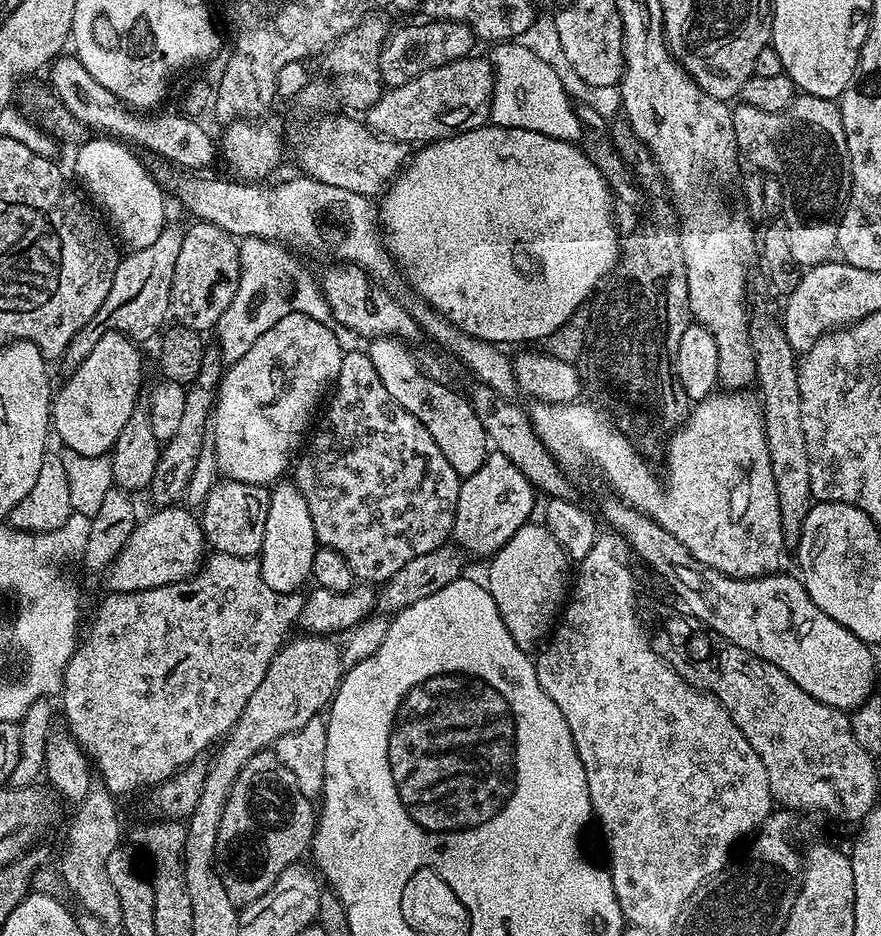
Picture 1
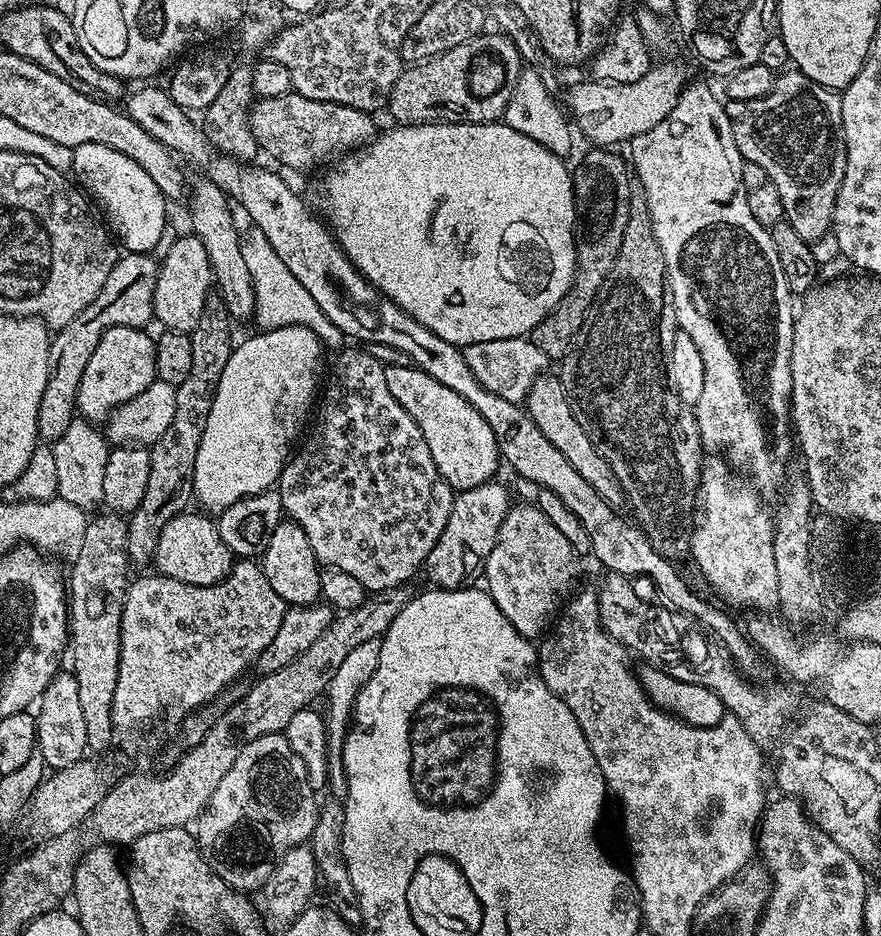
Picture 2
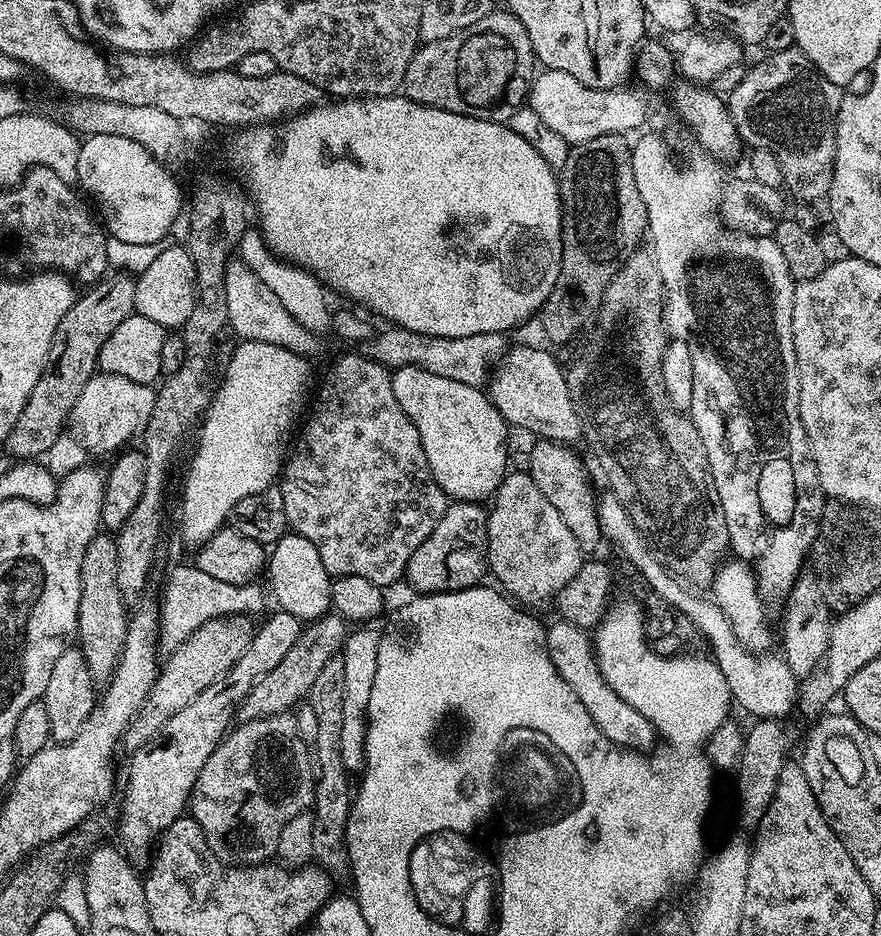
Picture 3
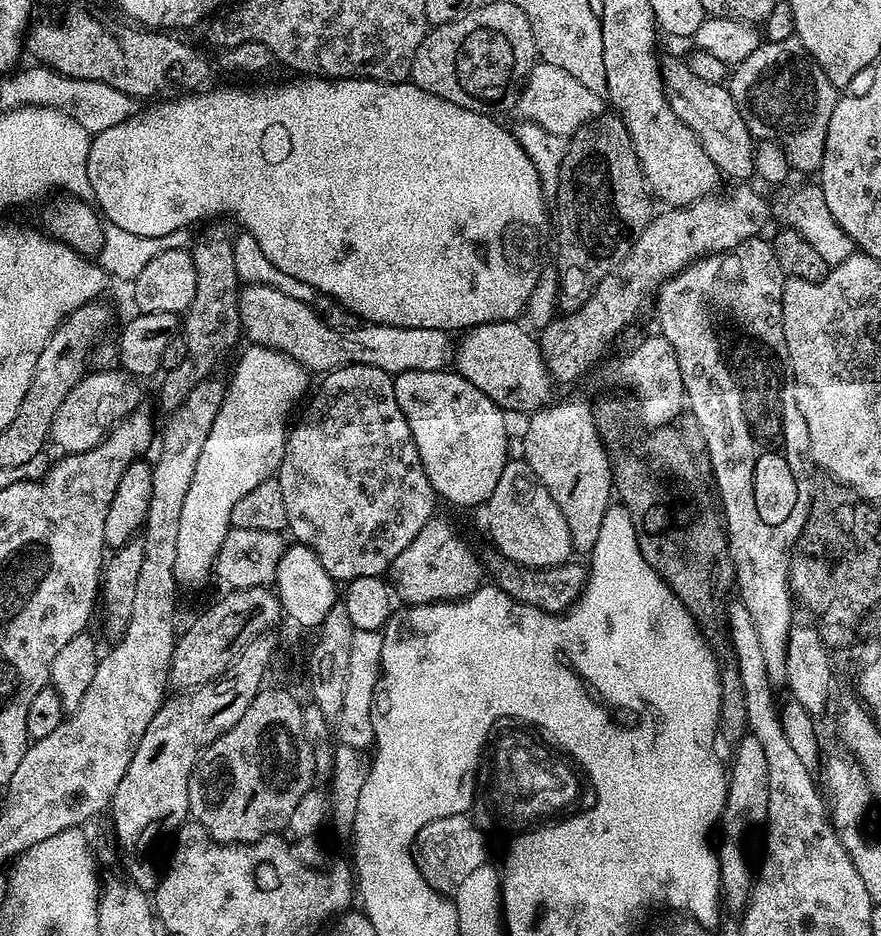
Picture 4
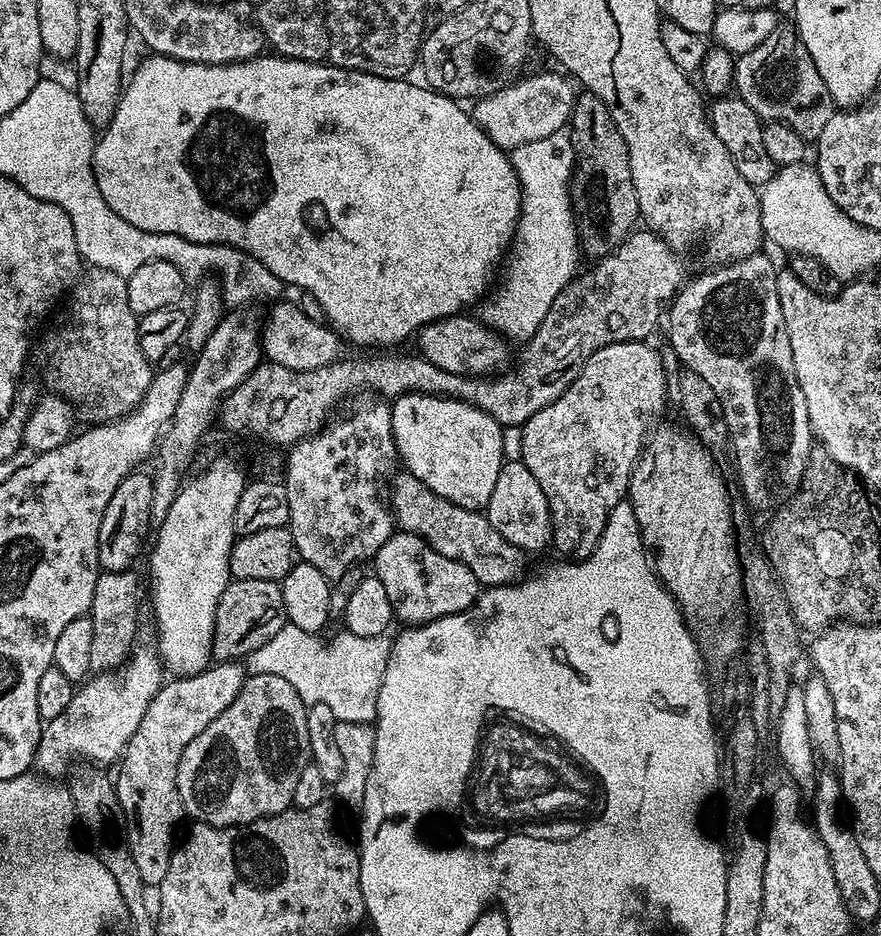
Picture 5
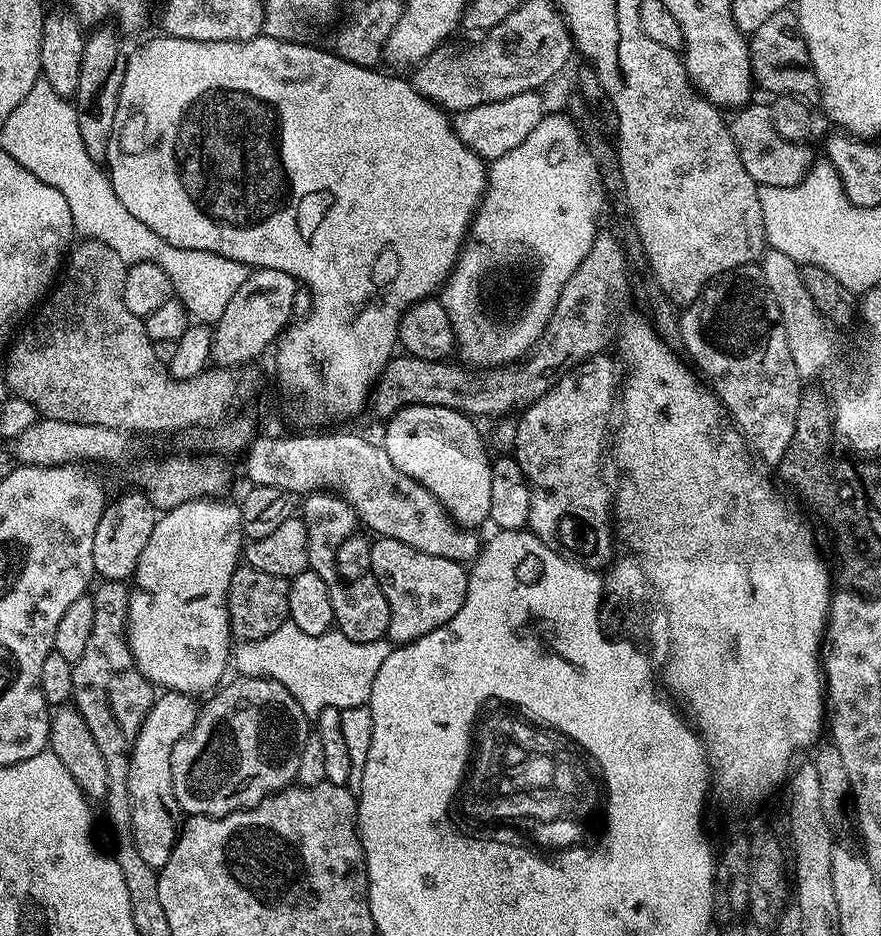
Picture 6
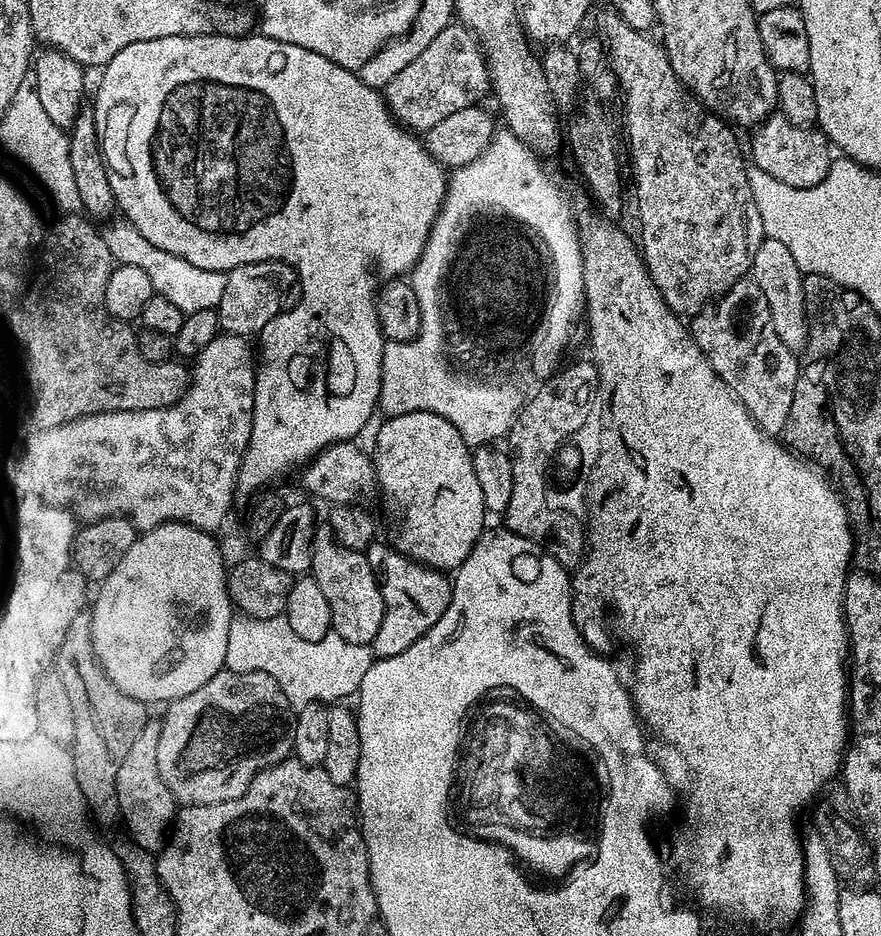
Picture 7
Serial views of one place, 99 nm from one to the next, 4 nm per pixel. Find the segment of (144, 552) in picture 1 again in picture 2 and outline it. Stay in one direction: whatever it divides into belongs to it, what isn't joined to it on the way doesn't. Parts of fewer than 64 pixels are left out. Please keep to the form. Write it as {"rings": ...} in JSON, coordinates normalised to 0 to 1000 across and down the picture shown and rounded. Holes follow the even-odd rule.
{"rings":[[[218,546],[204,547],[198,553],[193,553],[193,558],[188,558],[179,575],[176,610],[180,614],[192,615],[202,622],[220,626],[246,624],[263,611],[266,601],[263,584],[251,575],[250,568],[245,565],[245,556],[240,550]]]}

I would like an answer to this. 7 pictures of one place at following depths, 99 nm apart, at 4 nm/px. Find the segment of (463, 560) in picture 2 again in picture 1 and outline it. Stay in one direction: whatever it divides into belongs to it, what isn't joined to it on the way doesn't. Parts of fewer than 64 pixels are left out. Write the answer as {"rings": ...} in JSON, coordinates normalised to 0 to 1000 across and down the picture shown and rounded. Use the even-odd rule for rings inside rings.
{"rings":[[[555,482],[547,498],[543,498],[538,506],[526,510],[522,514],[512,576],[532,595],[562,594],[563,589],[574,583],[574,579],[583,575],[593,561],[605,554],[604,542],[608,538],[608,530],[611,531],[610,522],[604,520],[597,506],[593,506],[593,502],[588,502],[588,498],[583,498],[579,489],[574,489],[574,485]]]}

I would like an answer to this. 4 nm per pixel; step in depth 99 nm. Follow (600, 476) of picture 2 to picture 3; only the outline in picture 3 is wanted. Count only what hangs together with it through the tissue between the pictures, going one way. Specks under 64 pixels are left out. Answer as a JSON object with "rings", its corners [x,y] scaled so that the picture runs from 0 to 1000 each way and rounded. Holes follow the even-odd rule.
{"rings":[[[586,372],[581,377],[578,375],[562,390],[552,419],[558,433],[570,442],[573,453],[582,458],[596,457],[605,462],[605,467],[615,470],[649,476],[653,470],[659,469],[661,463],[658,448],[647,425],[645,403],[638,389],[636,393],[635,387],[621,376],[623,373],[617,372]]]}

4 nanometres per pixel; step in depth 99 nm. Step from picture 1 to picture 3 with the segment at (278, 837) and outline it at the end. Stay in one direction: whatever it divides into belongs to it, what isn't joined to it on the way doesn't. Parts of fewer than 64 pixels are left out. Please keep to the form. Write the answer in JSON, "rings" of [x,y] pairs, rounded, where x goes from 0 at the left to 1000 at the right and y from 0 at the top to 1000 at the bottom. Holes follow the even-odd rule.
{"rings":[[[330,760],[317,761],[302,767],[292,769],[281,769],[260,781],[259,785],[251,791],[250,796],[238,806],[234,818],[225,827],[225,831],[218,841],[218,854],[216,856],[216,871],[219,876],[225,878],[234,900],[238,904],[241,911],[259,925],[285,925],[288,923],[305,922],[313,915],[313,905],[316,904],[316,894],[320,887],[325,887],[325,878],[329,878],[335,872],[342,872],[343,869],[351,866],[354,862],[354,854],[359,850],[360,826],[356,824],[356,808],[352,802],[352,796],[345,792],[343,784],[338,784],[338,771]]]}

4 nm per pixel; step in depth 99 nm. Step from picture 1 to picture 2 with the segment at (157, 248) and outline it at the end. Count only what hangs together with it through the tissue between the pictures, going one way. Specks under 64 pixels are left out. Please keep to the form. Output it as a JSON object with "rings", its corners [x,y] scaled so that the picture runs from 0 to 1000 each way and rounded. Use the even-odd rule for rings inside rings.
{"rings":[[[145,269],[137,272],[129,288],[125,288],[125,297],[120,297],[120,306],[116,306],[111,318],[107,318],[107,323],[102,323],[102,327],[98,327],[93,335],[89,335],[58,360],[54,369],[54,407],[48,421],[48,434],[43,434],[47,471],[60,472],[68,469],[82,449],[89,444],[89,412],[93,408],[98,387],[102,387],[102,378],[107,378],[107,370],[116,365],[116,357],[120,357],[120,353],[129,348],[167,351],[168,345],[174,345],[173,324],[180,287],[178,275],[167,269]]]}

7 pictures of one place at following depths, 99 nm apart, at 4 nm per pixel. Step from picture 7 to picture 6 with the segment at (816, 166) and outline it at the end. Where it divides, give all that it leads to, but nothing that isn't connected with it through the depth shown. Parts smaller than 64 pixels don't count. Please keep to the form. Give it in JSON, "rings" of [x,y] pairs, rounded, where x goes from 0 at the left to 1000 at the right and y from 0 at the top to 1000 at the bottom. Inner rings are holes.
{"rings":[[[850,109],[843,115],[834,116],[830,125],[831,146],[840,161],[842,177],[847,177],[847,186],[859,199],[901,199],[911,192],[924,174],[924,166],[916,153],[894,151],[885,145],[875,126],[876,116],[871,110]]]}

